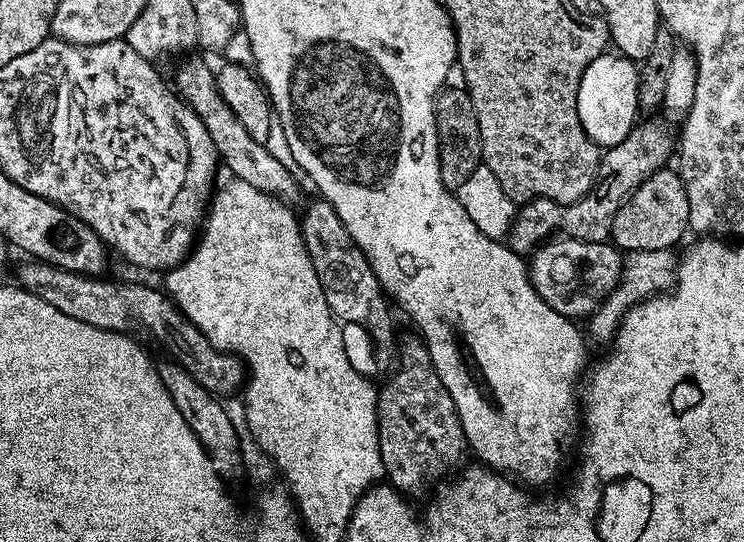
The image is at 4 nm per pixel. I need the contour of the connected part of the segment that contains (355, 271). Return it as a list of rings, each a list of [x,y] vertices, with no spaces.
[[[323,198],[315,199],[309,202],[304,216],[302,212],[299,217],[300,233],[310,254],[314,274],[318,274],[318,282],[326,294],[326,302],[337,320],[345,325],[357,324],[368,331],[377,362],[382,367],[391,369],[398,356],[398,335],[392,329],[393,309],[389,297],[380,287],[370,262],[350,238],[350,230],[346,230],[342,218],[338,218],[332,203]]]

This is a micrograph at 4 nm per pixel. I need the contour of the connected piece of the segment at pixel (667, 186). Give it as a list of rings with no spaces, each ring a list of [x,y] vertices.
[[[661,170],[646,178],[614,214],[610,240],[625,253],[675,249],[684,232],[689,231],[690,202],[686,198],[684,179],[679,171],[668,171]]]

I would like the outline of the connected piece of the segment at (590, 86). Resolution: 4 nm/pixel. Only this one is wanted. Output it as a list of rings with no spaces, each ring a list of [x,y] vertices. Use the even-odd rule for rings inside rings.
[[[605,51],[603,56],[594,58],[590,66],[582,74],[582,82],[578,86],[578,118],[586,130],[588,137],[598,145],[604,140],[612,142],[617,139],[616,120],[635,121],[640,112],[638,106],[638,82],[640,73],[637,65],[627,56],[615,51]]]

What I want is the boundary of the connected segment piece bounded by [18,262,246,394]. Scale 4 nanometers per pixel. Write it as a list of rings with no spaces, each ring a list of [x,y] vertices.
[[[24,263],[28,264],[20,268],[19,287],[34,294],[34,298],[42,298],[42,302],[50,302],[54,310],[62,310],[62,314],[70,314],[70,318],[78,318],[78,322],[86,322],[86,326],[94,326],[98,330],[125,334],[145,332],[160,344],[166,343],[172,336],[171,355],[176,363],[185,368],[199,384],[206,386],[208,392],[239,393],[243,389],[246,383],[244,361],[239,356],[215,348],[206,334],[202,334],[196,324],[191,324],[159,287],[156,289],[143,288],[140,284],[115,284],[112,280],[104,280],[105,278],[62,270],[53,264]]]

